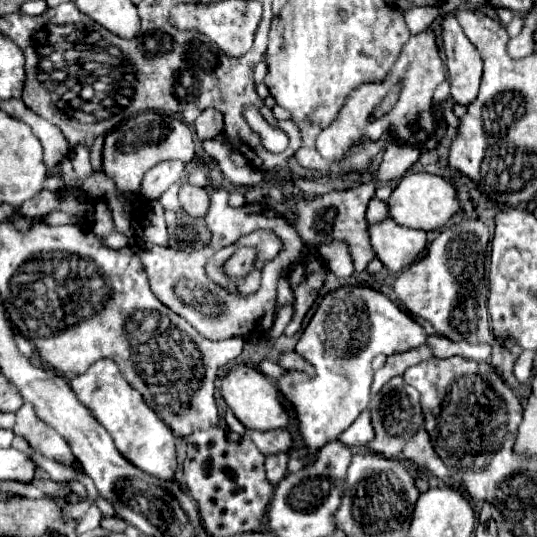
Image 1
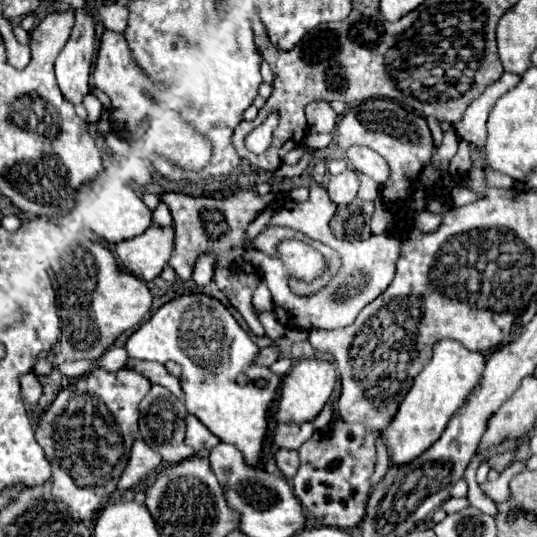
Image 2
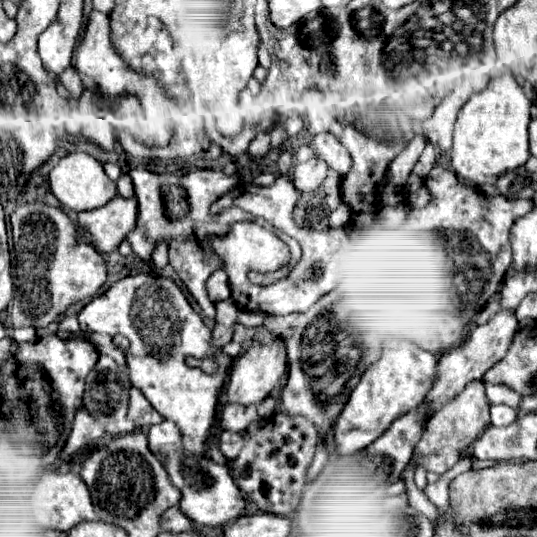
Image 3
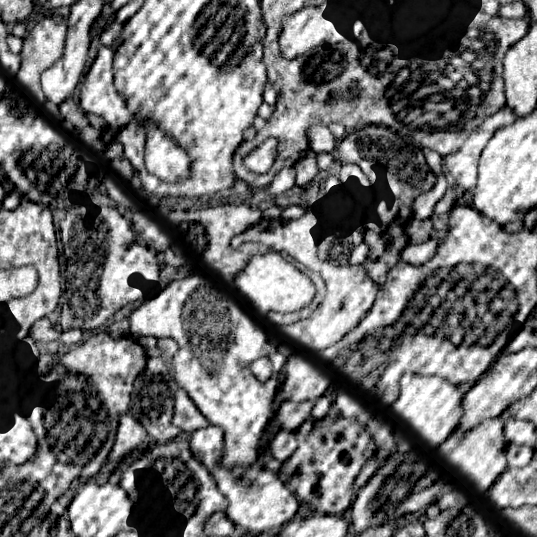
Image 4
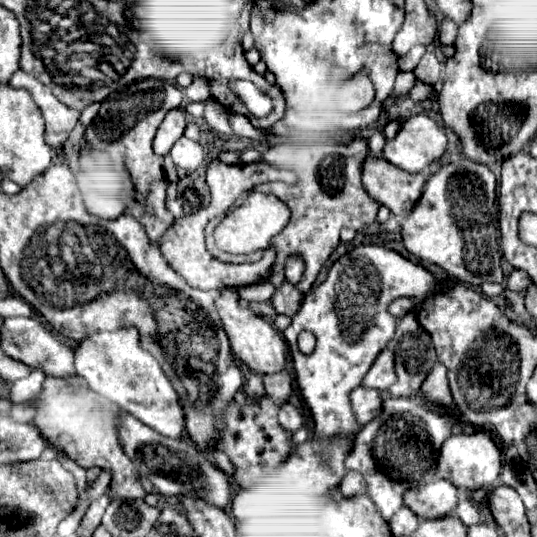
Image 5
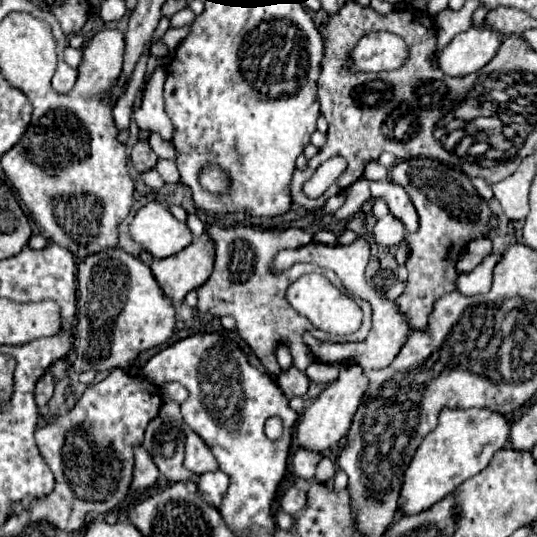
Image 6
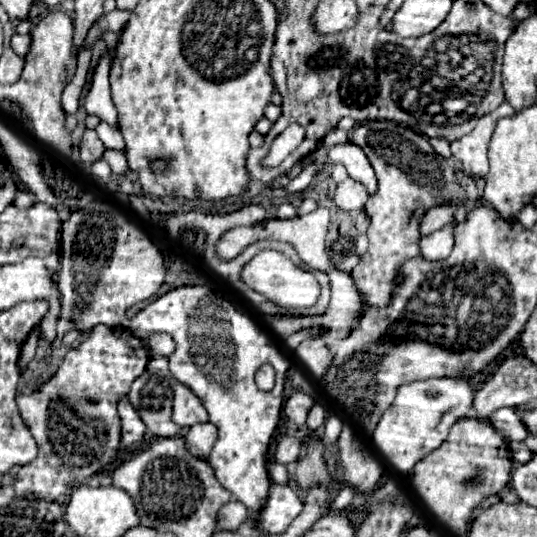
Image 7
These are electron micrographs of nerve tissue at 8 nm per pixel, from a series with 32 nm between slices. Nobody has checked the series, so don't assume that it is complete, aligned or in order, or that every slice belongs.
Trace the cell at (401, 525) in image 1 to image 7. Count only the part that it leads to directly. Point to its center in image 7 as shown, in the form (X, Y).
(173, 492)

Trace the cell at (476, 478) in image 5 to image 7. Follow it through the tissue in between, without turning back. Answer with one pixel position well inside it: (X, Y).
(103, 514)

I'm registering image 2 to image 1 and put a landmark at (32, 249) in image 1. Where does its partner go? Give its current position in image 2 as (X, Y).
(507, 223)

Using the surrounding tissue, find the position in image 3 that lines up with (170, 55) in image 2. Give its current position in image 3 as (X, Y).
(153, 39)

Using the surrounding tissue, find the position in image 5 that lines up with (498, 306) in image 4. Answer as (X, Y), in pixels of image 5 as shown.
(40, 269)

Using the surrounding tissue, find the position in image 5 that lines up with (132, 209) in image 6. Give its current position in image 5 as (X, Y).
(440, 122)

